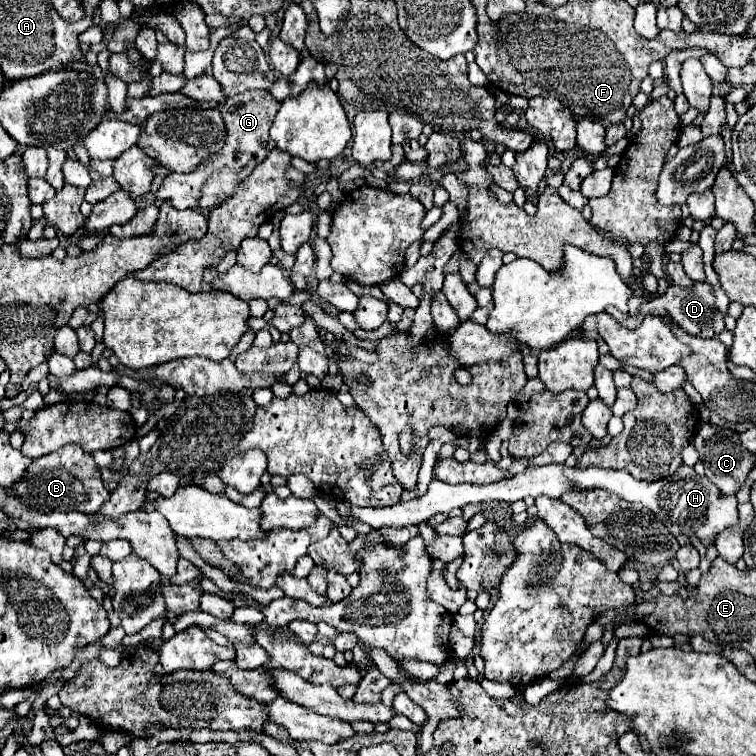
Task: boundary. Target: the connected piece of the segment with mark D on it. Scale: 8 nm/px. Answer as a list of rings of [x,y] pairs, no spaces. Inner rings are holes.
[[[695,283],[695,289],[683,289],[683,287],[677,287],[677,285],[671,285],[667,289],[667,293],[663,293],[661,297],[653,299],[653,301],[645,301],[639,309],[639,315],[637,317],[629,317],[625,313],[619,313],[617,309],[611,309],[607,307],[605,313],[609,313],[611,317],[615,317],[623,327],[627,329],[633,329],[637,327],[643,317],[647,313],[655,313],[655,315],[669,315],[683,331],[695,335],[695,337],[705,337],[705,339],[717,339],[721,331],[725,331],[725,323],[723,323],[723,315],[715,309],[715,295],[713,295],[713,289],[711,285],[707,283]]]

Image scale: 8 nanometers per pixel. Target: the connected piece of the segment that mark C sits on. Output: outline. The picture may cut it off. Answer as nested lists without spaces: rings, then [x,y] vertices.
[[[699,423],[695,435],[693,435],[693,443],[701,455],[701,461],[705,465],[705,475],[725,493],[725,495],[735,495],[749,471],[755,467],[755,453],[747,451],[741,441],[739,441],[739,433],[737,431],[729,431],[729,429],[717,429],[715,425],[709,423]]]

